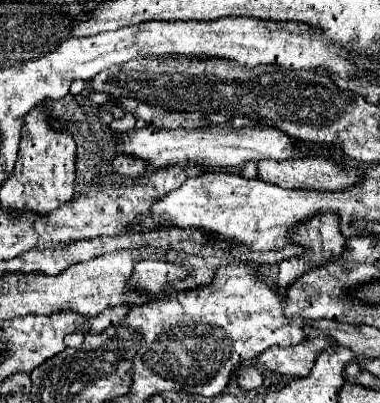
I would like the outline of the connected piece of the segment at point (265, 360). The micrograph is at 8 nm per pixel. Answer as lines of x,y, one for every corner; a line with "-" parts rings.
305,326
305,336
307,338
293,348
269,348
269,352
257,356
255,362
283,376
307,376
309,368
313,366
313,360
317,358
317,352
321,352
333,340
321,336
321,332
311,326

